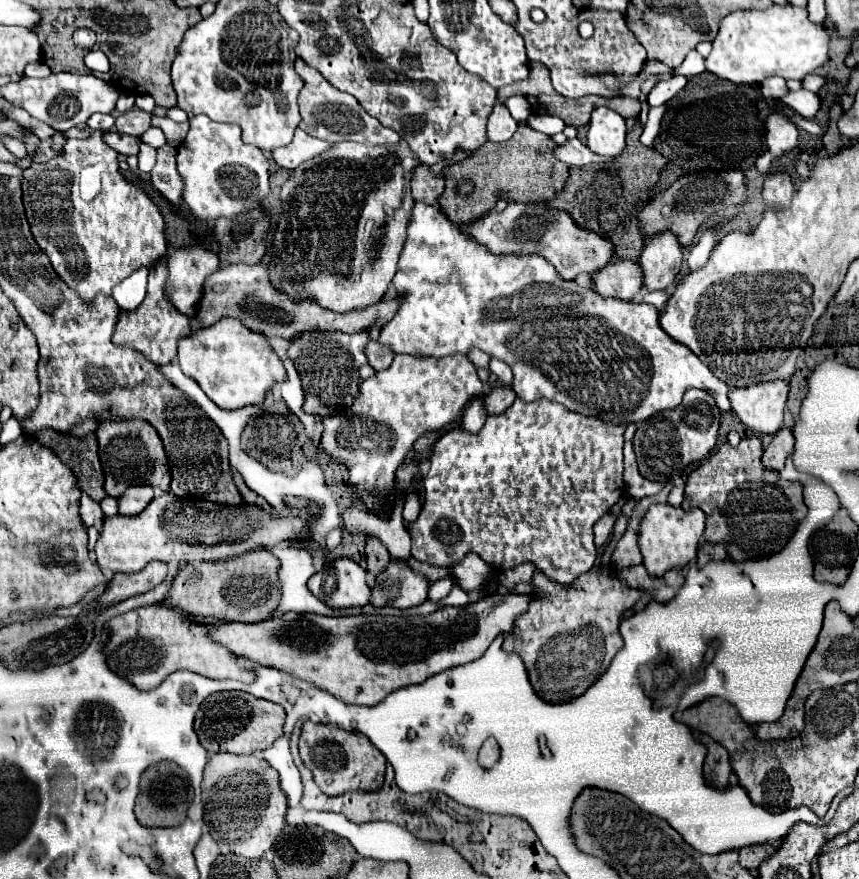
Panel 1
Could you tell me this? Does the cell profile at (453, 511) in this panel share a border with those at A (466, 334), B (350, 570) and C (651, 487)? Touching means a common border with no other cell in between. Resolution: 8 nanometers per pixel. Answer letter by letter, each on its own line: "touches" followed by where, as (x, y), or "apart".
A: touches (570, 410)
B: apart
C: touches (623, 468)

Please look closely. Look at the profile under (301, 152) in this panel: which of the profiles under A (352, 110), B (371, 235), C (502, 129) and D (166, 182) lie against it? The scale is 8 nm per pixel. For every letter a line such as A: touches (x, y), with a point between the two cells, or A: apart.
A: touches (314, 136)
B: touches (311, 158)
C: apart
D: apart

